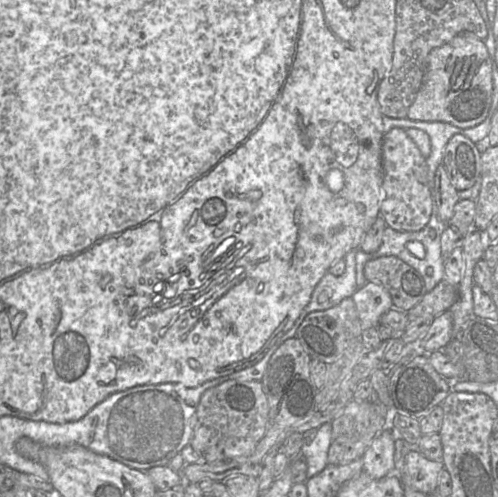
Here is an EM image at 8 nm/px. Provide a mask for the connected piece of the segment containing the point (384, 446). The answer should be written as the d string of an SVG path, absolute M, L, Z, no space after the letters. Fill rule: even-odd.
M385 430L366 449L362 456L363 471L370 477L382 479L394 473L396 438L393 430Z

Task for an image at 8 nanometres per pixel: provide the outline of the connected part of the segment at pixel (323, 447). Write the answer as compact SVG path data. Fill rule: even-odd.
M326 423L314 432L314 437L306 442L306 434L301 456L305 458L307 478L315 476L328 465L328 451L332 443L331 425Z

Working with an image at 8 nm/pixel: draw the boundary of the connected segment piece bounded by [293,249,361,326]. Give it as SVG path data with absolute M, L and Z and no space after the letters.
M361 249L352 250L346 254L347 257L345 261L345 271L342 275L334 276L330 274L328 271L323 275L323 277L318 282L318 284L316 285L312 293L309 304L302 311L300 317L296 320L293 326L299 326L300 323L305 318L305 315L311 312L330 309L338 305L342 300L352 297L352 295L358 289L357 283L356 283L356 256L357 256L358 250L361 250Z

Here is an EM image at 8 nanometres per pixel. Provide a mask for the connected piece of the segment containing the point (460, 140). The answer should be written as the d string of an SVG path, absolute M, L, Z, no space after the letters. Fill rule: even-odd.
M454 134L445 147L443 163L456 191L469 189L481 178L481 157L476 145L460 134Z

